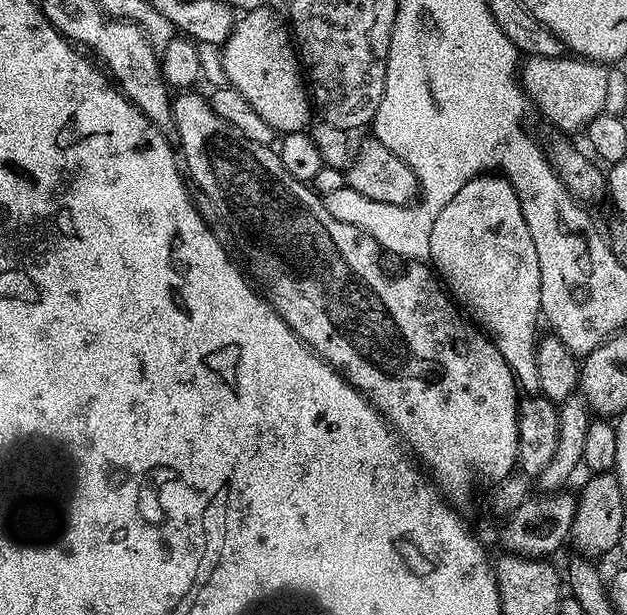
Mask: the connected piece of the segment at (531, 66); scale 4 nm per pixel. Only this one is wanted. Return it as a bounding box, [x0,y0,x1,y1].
[520,56,610,131]

